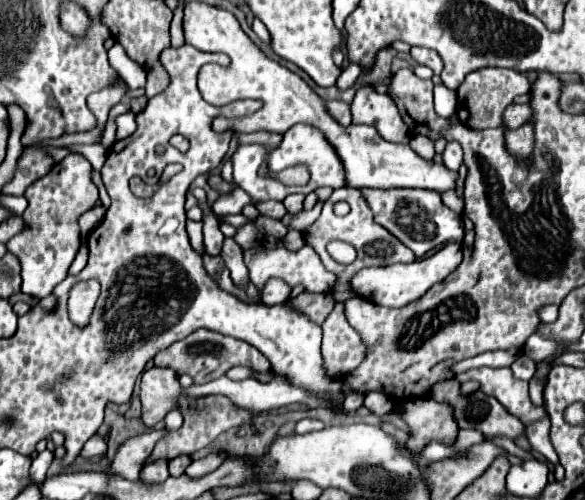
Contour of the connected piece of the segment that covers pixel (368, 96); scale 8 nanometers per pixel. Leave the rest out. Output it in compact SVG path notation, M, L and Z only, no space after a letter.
M362 84L356 90L350 108L352 108L354 124L374 126L380 132L380 136L388 142L408 142L410 140L408 130L392 98L378 94L372 84Z

